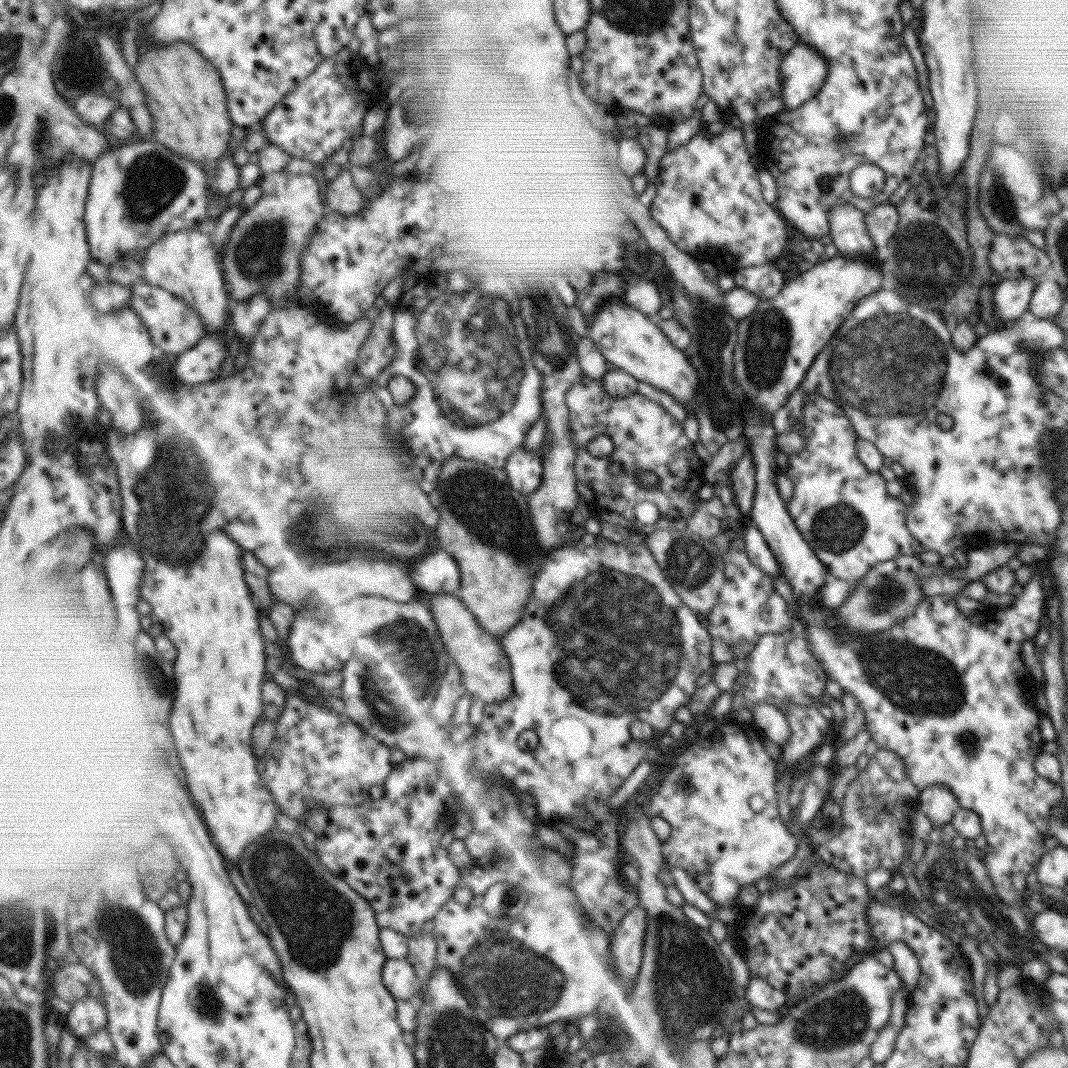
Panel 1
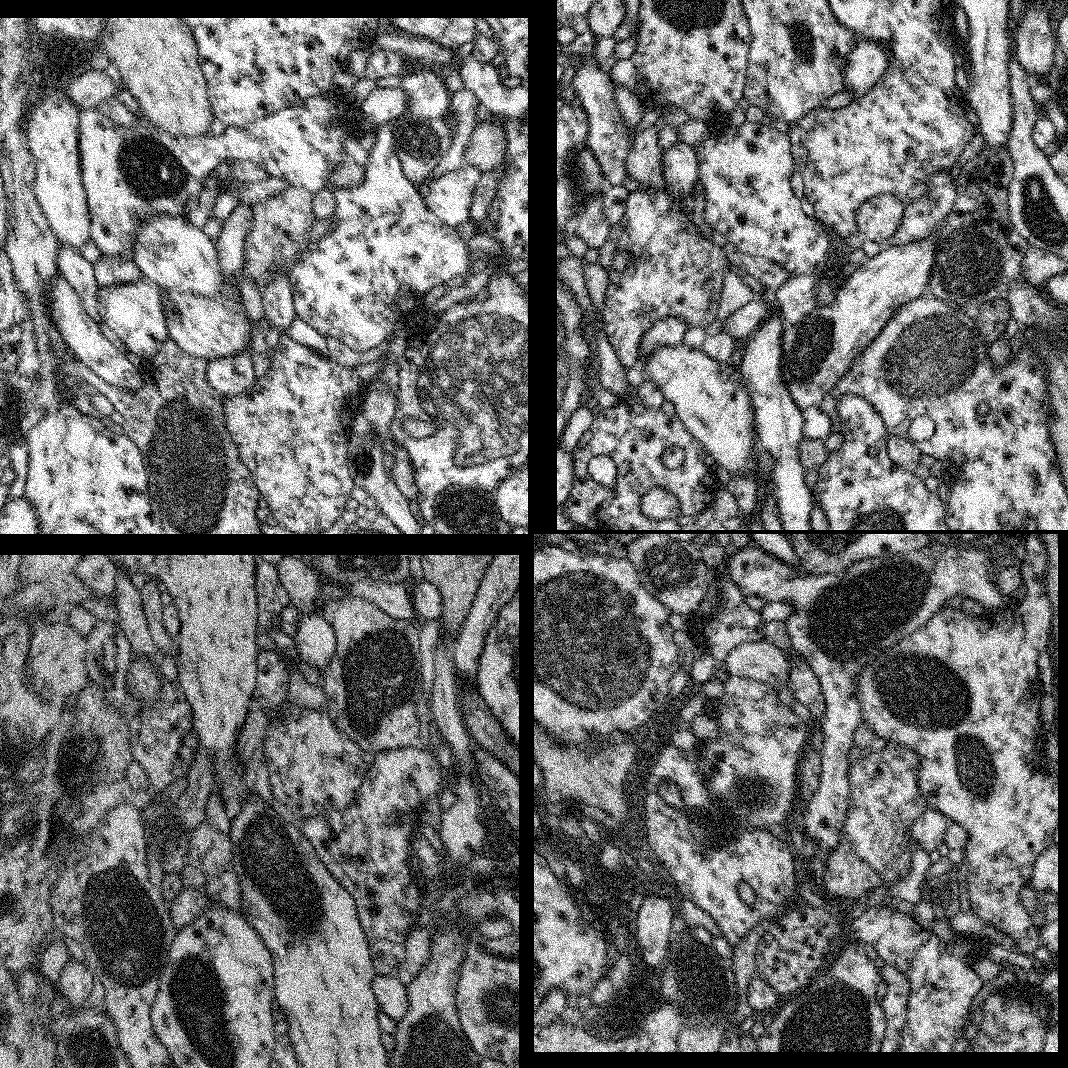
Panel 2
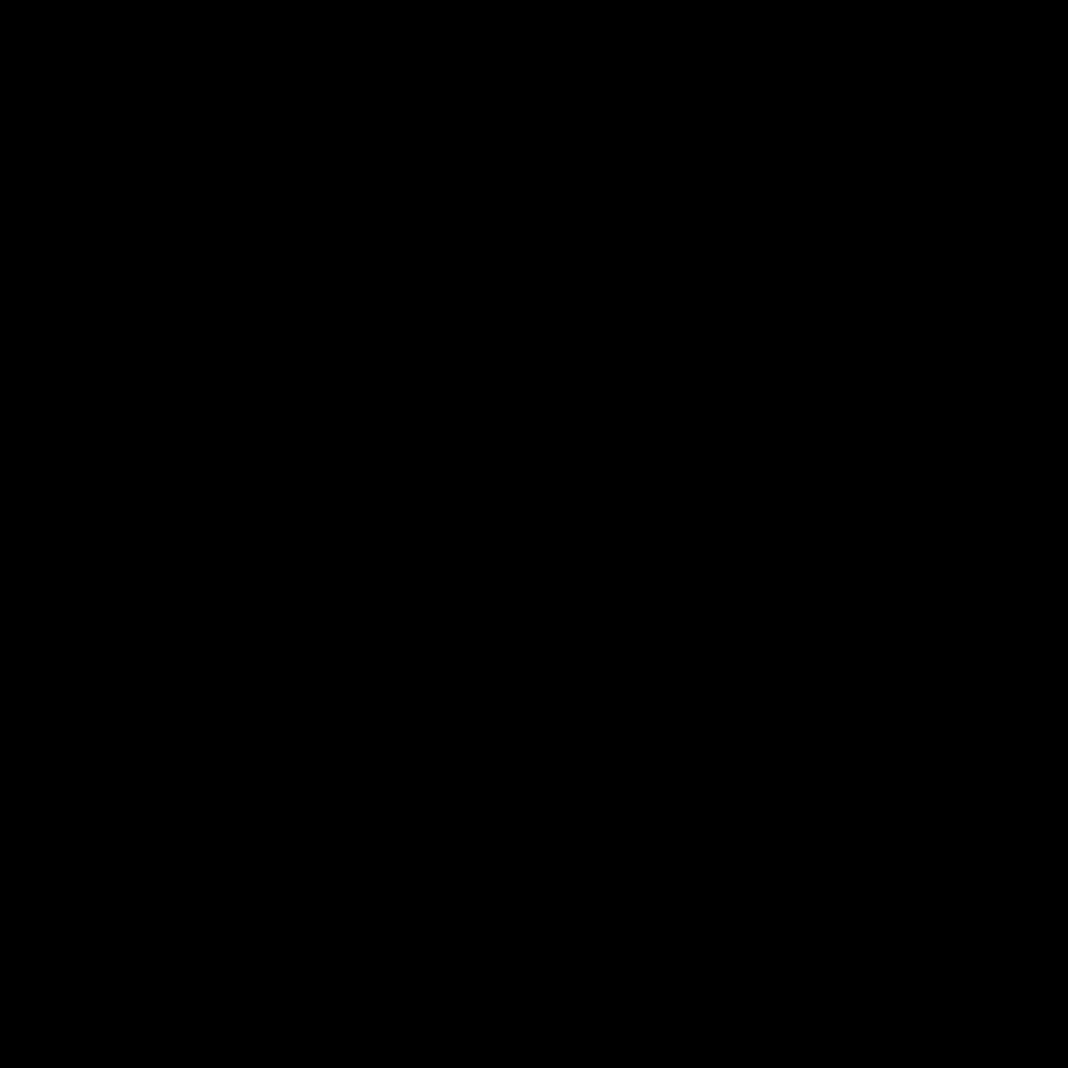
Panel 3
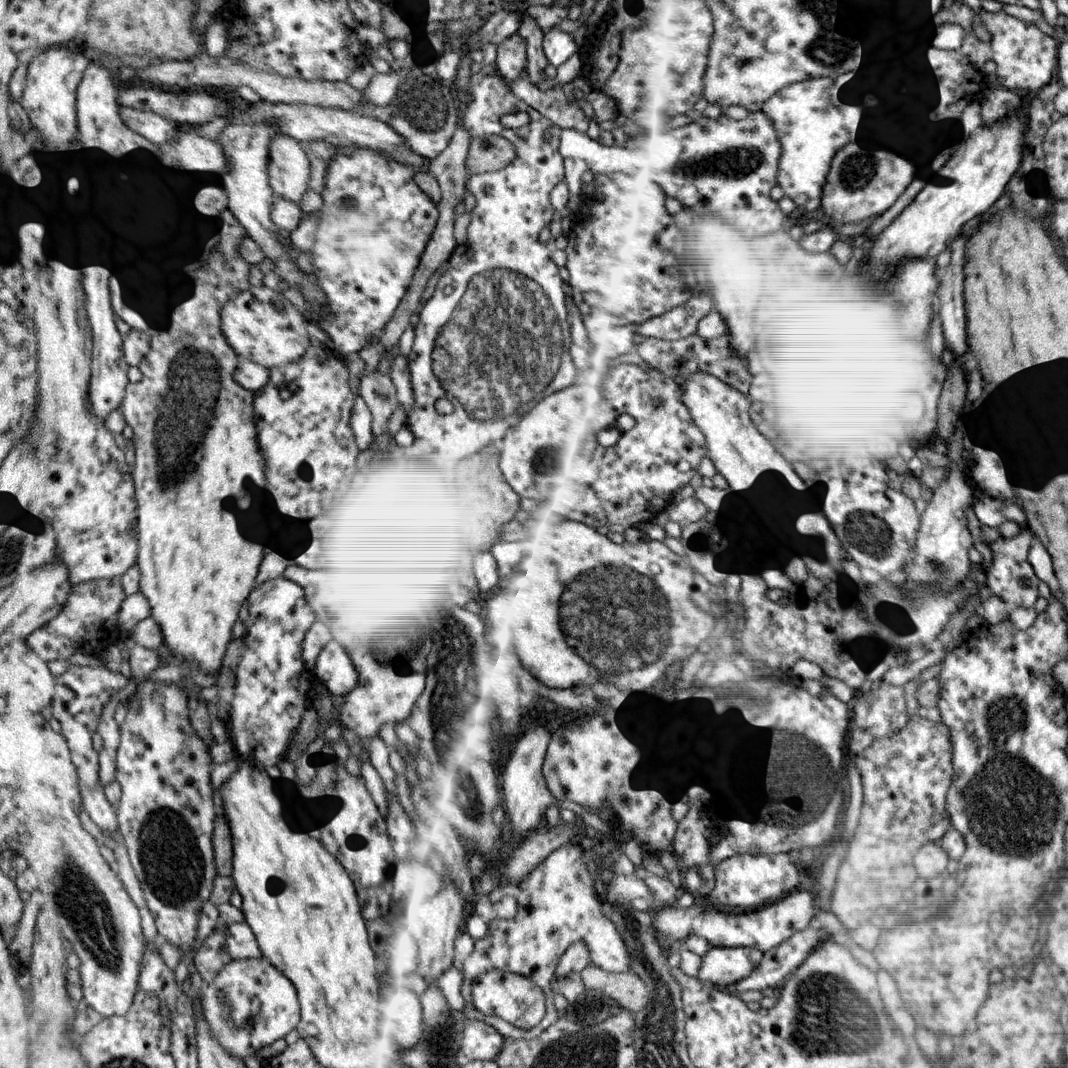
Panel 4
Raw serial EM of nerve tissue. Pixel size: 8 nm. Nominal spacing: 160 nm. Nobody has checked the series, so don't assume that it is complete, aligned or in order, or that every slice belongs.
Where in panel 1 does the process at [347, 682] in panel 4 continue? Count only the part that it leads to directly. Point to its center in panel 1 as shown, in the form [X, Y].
[317, 643]

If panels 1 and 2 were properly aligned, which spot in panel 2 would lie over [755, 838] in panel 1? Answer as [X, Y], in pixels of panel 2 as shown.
[748, 846]

